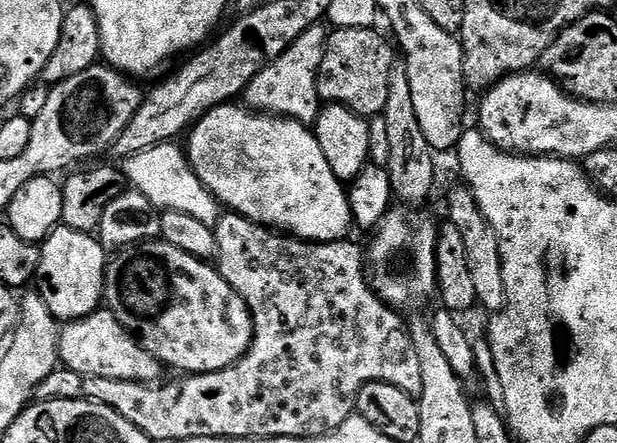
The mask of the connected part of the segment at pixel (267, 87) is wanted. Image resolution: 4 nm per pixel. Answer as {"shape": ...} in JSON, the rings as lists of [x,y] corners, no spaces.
{"shape":[[[319,25],[308,28],[278,57],[262,69],[247,85],[245,104],[255,112],[288,117],[307,126],[313,126],[320,110],[316,91],[317,69],[321,65],[327,28]]]}

